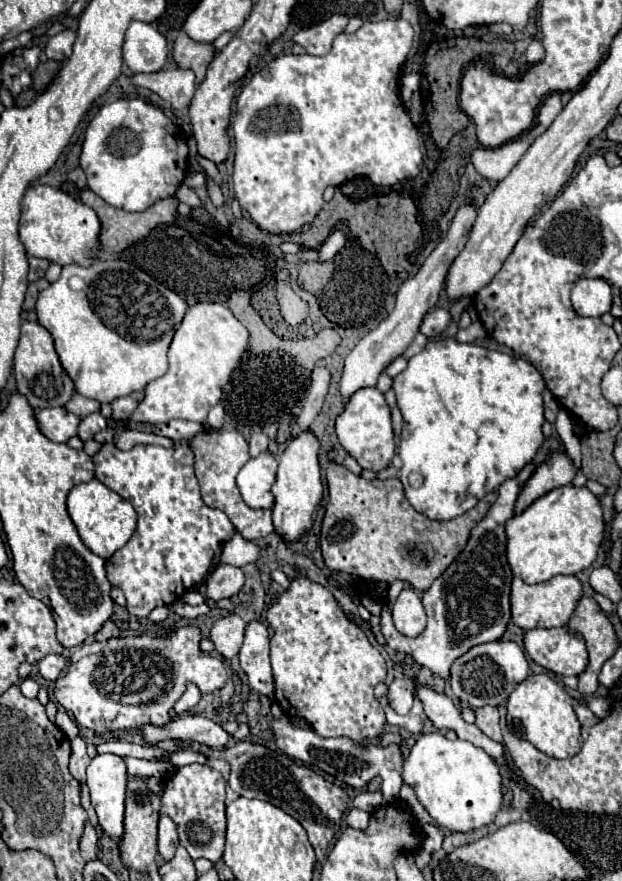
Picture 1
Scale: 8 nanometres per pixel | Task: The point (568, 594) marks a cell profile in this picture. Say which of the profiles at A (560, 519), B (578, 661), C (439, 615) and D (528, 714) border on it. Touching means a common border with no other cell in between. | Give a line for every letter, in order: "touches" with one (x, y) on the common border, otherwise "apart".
A: touches (542, 581)
B: touches (545, 627)
C: touches (509, 599)
D: apart

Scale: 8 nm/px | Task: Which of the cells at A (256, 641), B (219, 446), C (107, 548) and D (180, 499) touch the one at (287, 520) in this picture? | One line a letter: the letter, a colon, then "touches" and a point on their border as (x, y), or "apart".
A: apart
B: touches (272, 520)
C: apart
D: apart

